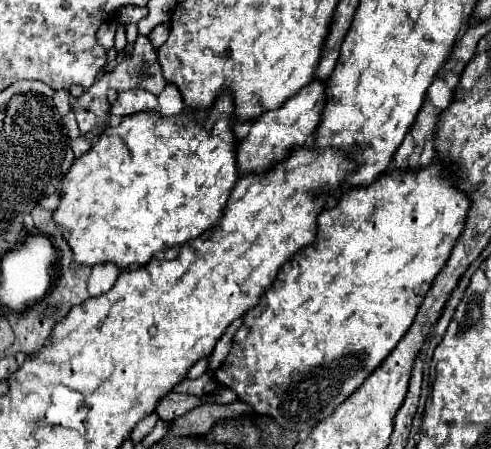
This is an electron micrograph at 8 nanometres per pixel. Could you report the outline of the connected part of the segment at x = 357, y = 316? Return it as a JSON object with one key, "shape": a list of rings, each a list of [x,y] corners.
{"shape":[[[432,163],[430,167],[420,169],[420,171],[408,171],[408,173],[388,171],[386,175],[380,175],[370,187],[346,191],[332,209],[324,209],[318,215],[318,231],[316,231],[314,243],[310,243],[304,249],[300,249],[298,253],[294,253],[294,257],[280,267],[272,287],[268,291],[264,291],[264,295],[260,297],[260,303],[254,309],[244,313],[244,317],[242,317],[244,323],[232,337],[232,347],[228,351],[228,357],[214,373],[216,381],[222,387],[232,389],[238,395],[238,401],[250,405],[260,415],[272,417],[284,429],[292,429],[298,433],[310,431],[316,427],[316,423],[320,423],[322,419],[332,415],[332,411],[342,401],[346,401],[364,383],[364,379],[392,353],[392,349],[398,345],[398,341],[410,329],[410,325],[418,313],[418,307],[420,307],[428,287],[432,285],[432,279],[440,273],[440,267],[444,267],[444,263],[448,261],[448,255],[450,255],[460,231],[464,229],[464,217],[468,213],[468,197],[462,191],[454,191],[454,189],[456,189],[456,185],[448,179],[446,167],[442,163]]]}

